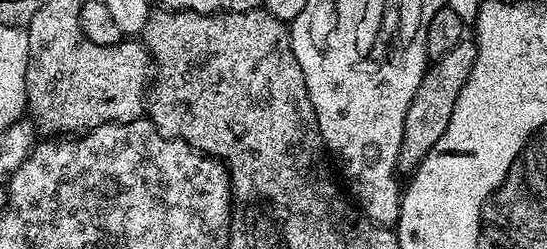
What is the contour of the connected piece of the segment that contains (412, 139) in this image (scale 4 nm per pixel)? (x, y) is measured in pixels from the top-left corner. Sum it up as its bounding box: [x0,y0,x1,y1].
[398,37,476,172]

